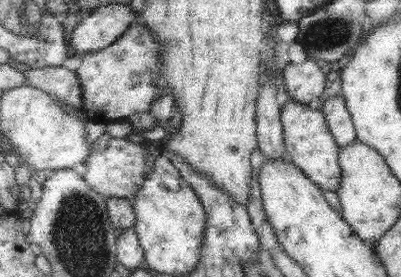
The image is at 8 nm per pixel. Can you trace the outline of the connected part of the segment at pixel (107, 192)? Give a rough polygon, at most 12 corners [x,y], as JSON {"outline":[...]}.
{"outline":[[105,132],[91,144],[85,182],[108,200],[133,202],[147,150]]}

